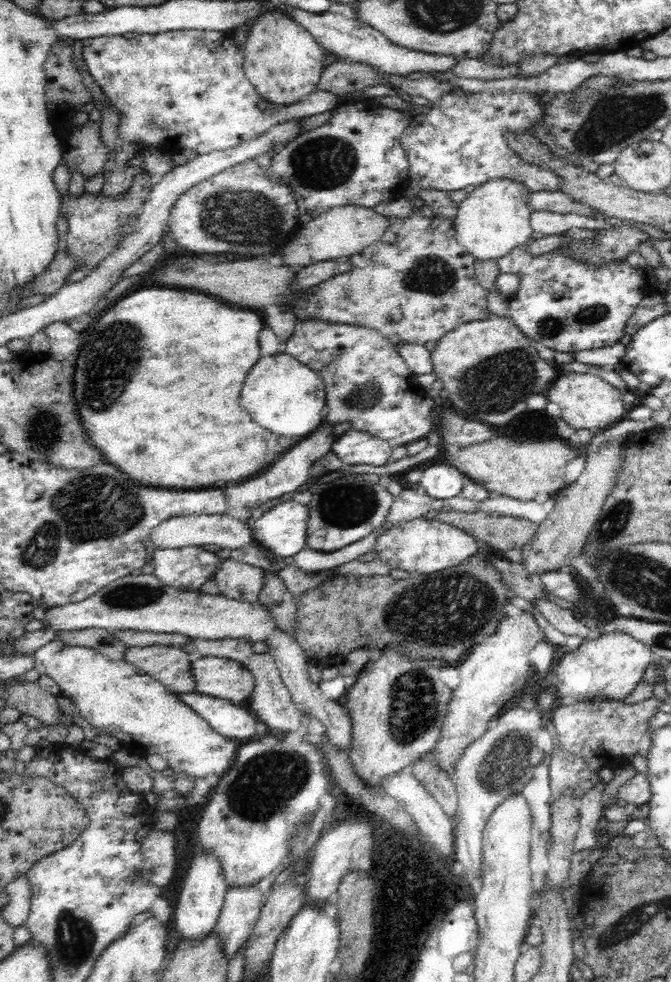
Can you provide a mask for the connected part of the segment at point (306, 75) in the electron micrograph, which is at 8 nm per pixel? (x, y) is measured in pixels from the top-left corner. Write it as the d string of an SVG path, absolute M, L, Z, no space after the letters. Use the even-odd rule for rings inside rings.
M281 10L274 12L262 12L248 30L244 49L243 69L250 83L254 85L259 98L263 98L269 106L289 105L306 98L316 92L317 82L324 67L325 49L318 43L308 31L299 26L292 18L289 18Z

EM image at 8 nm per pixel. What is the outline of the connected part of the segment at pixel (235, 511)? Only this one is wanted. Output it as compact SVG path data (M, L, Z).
M325 424L318 430L306 436L306 440L298 442L294 448L290 448L290 452L286 452L280 460L276 460L266 472L262 472L260 476L234 484L234 486L226 486L226 515L230 515L236 520L246 522L250 516L258 514L258 508L264 504L266 500L278 498L282 494L288 492L296 492L300 486L304 486L308 482L309 469L312 464L320 460L324 454L331 450L332 443L336 440L337 435L334 433L334 424Z

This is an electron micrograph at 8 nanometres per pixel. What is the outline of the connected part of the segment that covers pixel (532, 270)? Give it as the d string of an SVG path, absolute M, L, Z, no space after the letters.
M526 240L522 246L506 254L506 257L496 260L500 272L520 276L520 288L508 299L509 316L518 325L518 329L530 340L542 342L544 346L560 352L582 352L618 343L625 335L624 328L628 319L634 314L640 301L650 294L643 270L630 266L628 262L611 263L608 267L596 269L594 265L574 259L571 252L559 247L534 257L527 252L528 243L529 240Z

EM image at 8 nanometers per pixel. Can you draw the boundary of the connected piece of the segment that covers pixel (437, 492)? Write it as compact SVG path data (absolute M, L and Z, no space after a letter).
M434 464L424 470L420 486L428 497L449 500L460 496L468 479L460 470L448 464Z

